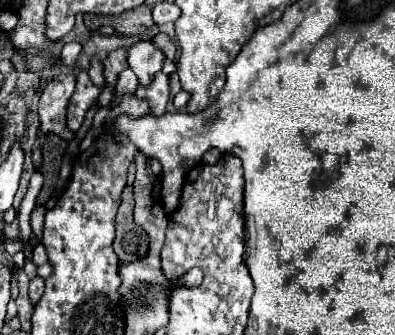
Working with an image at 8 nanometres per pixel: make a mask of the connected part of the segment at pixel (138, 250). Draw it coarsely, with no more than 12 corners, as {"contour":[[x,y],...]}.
{"contour":[[133,187],[117,211],[115,253],[121,263],[141,261],[147,233],[133,221]]}

